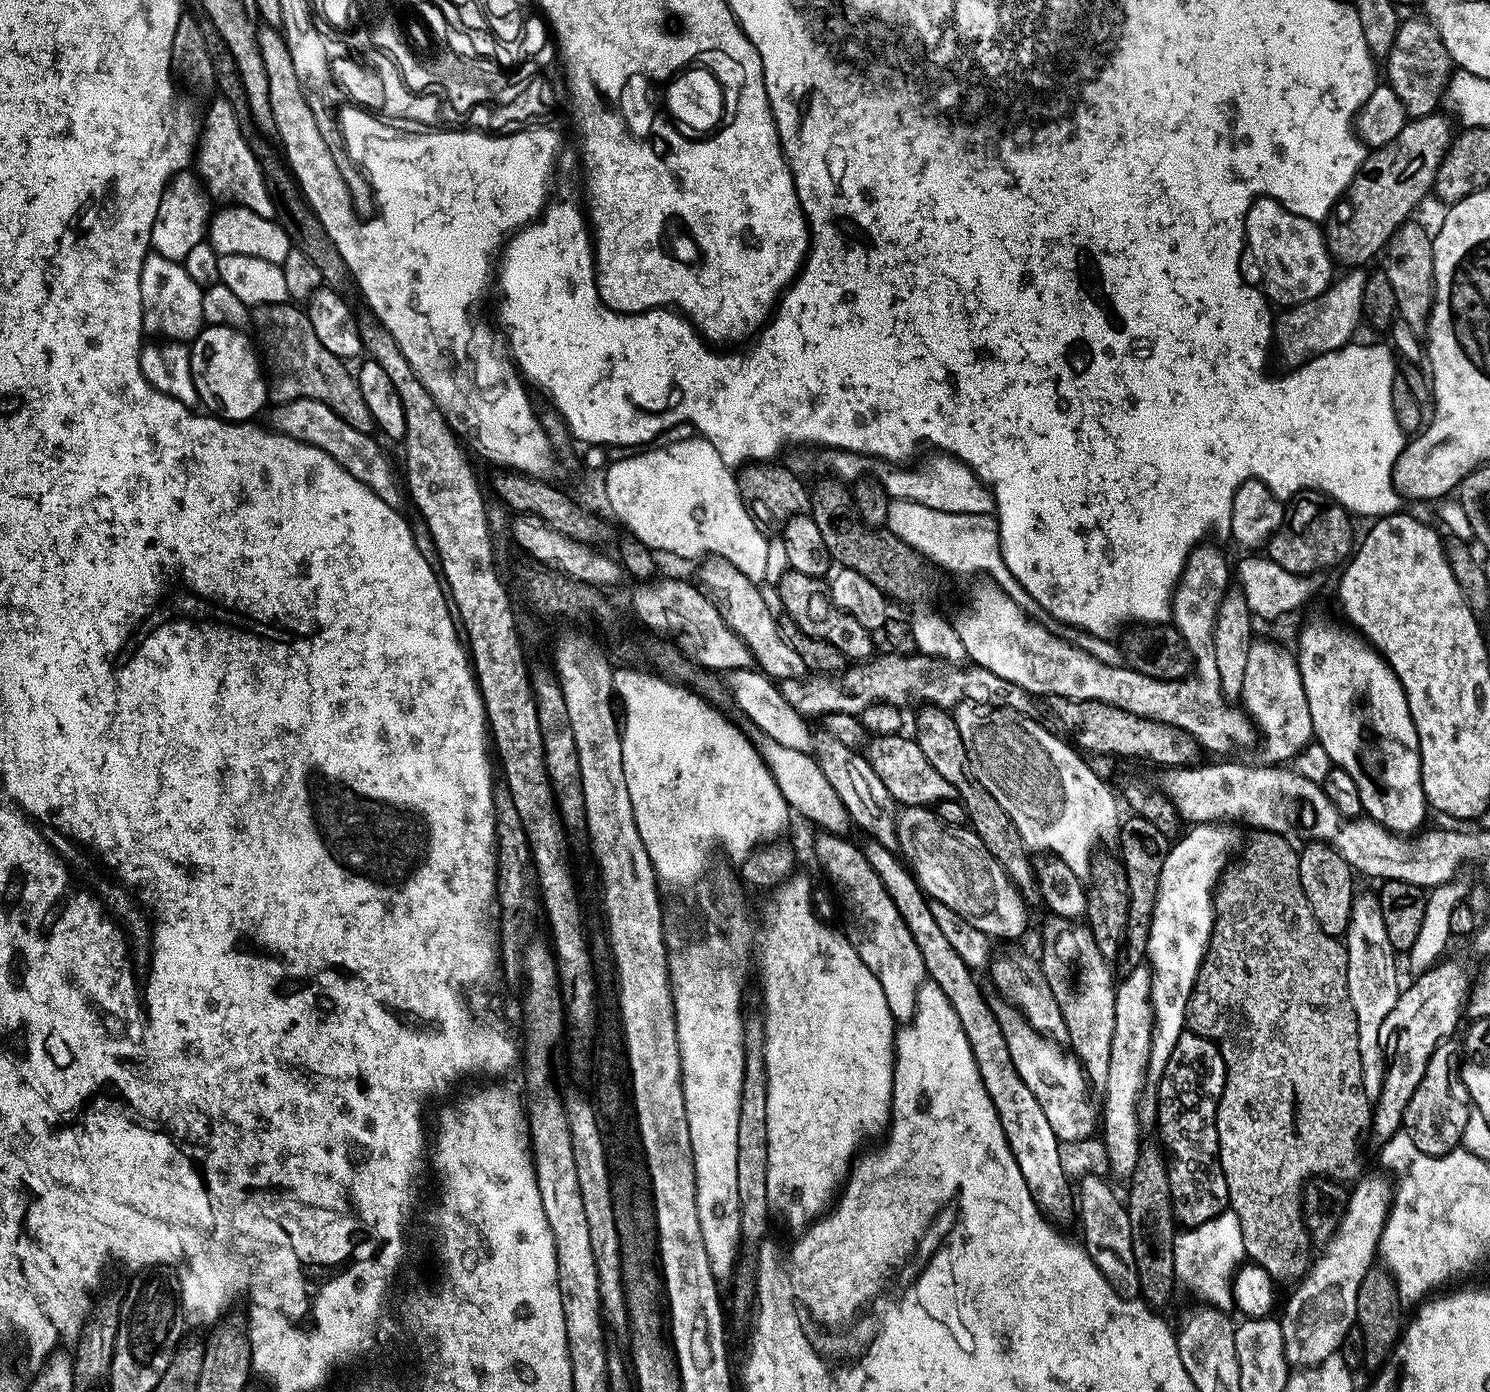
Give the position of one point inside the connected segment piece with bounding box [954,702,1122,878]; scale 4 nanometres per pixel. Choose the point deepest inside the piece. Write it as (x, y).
(1056, 801)

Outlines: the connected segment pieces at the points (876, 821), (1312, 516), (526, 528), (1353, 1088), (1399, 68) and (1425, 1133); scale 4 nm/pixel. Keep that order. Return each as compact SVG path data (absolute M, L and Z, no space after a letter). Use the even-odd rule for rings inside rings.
M826 730L821 731L821 735L819 733L815 737L812 748L812 754L819 762L819 768L834 788L834 792L838 794L838 798L842 800L843 806L846 807L849 821L866 833L869 839L878 841L886 849L897 851L899 849L897 842L898 804L890 796L886 786L882 784L878 774L875 774L873 768L869 766L867 757L857 749L838 742Z
M1308 498L1297 499L1291 505L1293 508L1285 515L1281 527L1269 537L1266 543L1266 556L1296 576L1308 578L1312 576L1311 572L1324 572L1335 564L1343 565L1351 557L1354 551L1354 520L1342 505L1327 498L1304 499Z
M520 514L515 517L512 524L512 534L517 544L524 552L533 556L537 565L550 568L561 576L568 576L571 580L578 580L589 586L605 586L604 584L616 584L622 577L622 568L611 556L603 556L603 551L597 550L591 544L579 544L576 540L566 538L558 530L554 530L545 520L539 516Z
M1253 831L1253 836L1249 838L1248 845L1244 848L1244 853L1240 856L1240 861L1233 863L1231 867L1225 871L1220 877L1216 891L1214 893L1214 907L1216 910L1216 920L1212 923L1212 937L1208 943L1208 953L1204 955L1202 966L1198 970L1198 978L1194 990L1190 994L1190 1002L1188 1003L1188 1019L1186 1021L1187 1031L1196 1032L1200 1036L1204 1036L1208 1040L1212 1040L1216 1044L1222 1058L1225 1060L1225 1086L1221 1092L1220 1103L1216 1107L1215 1127L1218 1134L1219 1155L1221 1168L1224 1171L1226 1178L1226 1186L1228 1187L1228 1203L1230 1211L1238 1218L1238 1222L1242 1226L1242 1242L1244 1243L1244 1255L1251 1263L1257 1264L1262 1270L1266 1270L1266 1274L1270 1274L1273 1281L1292 1280L1296 1282L1303 1277L1304 1273L1310 1267L1310 1255L1308 1256L1307 1248L1310 1248L1308 1239L1308 1231L1304 1225L1304 1218L1300 1214L1300 1198L1304 1190L1304 1185L1317 1179L1323 1178L1326 1180L1335 1180L1337 1182L1355 1181L1361 1175L1360 1172L1360 1139L1363 1138L1364 1132L1369 1131L1372 1123L1373 1105L1370 1103L1367 1094L1364 1093L1360 1083L1362 1082L1362 1062L1358 1054L1358 1026L1354 1018L1354 1010L1350 1006L1350 994L1348 993L1348 949L1339 939L1328 936L1320 929L1318 922L1314 922L1314 914L1310 910L1310 902L1306 902L1306 894L1302 890L1302 878L1300 877L1300 853L1290 841L1280 832L1268 831Z
M1427 18L1420 20L1401 19L1400 29L1394 38L1394 46L1386 61L1388 87L1398 94L1402 106L1409 117L1430 116L1441 107L1442 97L1448 88L1448 82L1454 73L1454 65L1438 30Z
M1441 1042L1428 1060L1426 1074L1414 1090L1404 1111L1403 1131L1427 1156L1445 1156L1461 1143L1466 1128L1470 1101L1468 1091L1460 1077L1461 1057L1452 1042ZM1456 1052L1456 1056L1455 1056Z

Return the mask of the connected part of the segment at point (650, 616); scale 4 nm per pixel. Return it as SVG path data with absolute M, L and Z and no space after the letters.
M653 579L639 585L632 596L636 616L652 632L668 636L672 632L675 647L693 665L716 674L727 674L733 668L751 668L754 659L746 642L723 621L719 607L699 587L684 580Z

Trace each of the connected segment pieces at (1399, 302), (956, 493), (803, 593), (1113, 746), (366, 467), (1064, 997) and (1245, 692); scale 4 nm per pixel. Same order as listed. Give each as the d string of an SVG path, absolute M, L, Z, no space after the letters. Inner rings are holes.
M1405 224L1397 228L1387 249L1388 265L1386 271L1390 278L1390 286L1394 286L1396 311L1399 319L1410 326L1418 334L1428 327L1428 319L1434 306L1436 287L1434 286L1434 254L1432 253L1432 236L1420 224Z
M938 452L932 454L932 457L914 470L904 470L902 468L905 467L902 466L897 468L900 469L890 470L880 477L880 483L891 499L918 502L919 505L943 513L988 515L995 513L996 503L992 492L973 474L972 469L955 456Z
M789 570L778 585L778 591L780 591L780 604L784 607L783 615L790 617L798 626L798 630L814 638L822 638L822 642L830 642L830 646L838 646L845 661L864 662L873 655L873 633L864 628L862 622L837 610L832 604L832 597L823 579Z
M1061 696L1047 697L1048 708L1064 723L1064 728L1069 732L1067 735L1071 741L1082 750L1086 748L1091 754L1101 754L1103 757L1117 758L1116 756L1141 756L1144 760L1153 760L1156 764L1162 764L1165 769L1188 766L1196 759L1198 745L1192 739L1189 732L1183 732L1180 728L1175 728L1169 724L1159 724L1156 720L1147 720L1138 714L1130 714L1121 708L1115 708L1102 702L1093 700L1067 700Z
M298 398L294 402L275 405L271 410L271 427L275 431L303 444L321 448L326 454L330 454L334 462L338 462L350 475L358 478L358 482L362 482L374 494L378 494L378 498L382 498L386 506L399 509L400 503L406 500L406 488L402 483L401 473L397 469L397 473L392 469L383 446L375 440L377 437L373 433L354 430L350 422L342 422L342 418L338 418L338 414L330 410L330 406L314 398Z
M1049 915L1044 924L1044 953L1038 957L1041 972L1048 979L1050 990L1059 1002L1062 1018L1066 1022L1071 1055L1080 1061L1089 1085L1102 1090L1106 1086L1106 1074L1110 1074L1110 1042L1114 1042L1114 1002L1116 1001L1117 981L1112 980L1113 965L1102 958L1102 950L1092 937L1092 929L1087 923L1067 920L1064 917Z
M1253 639L1246 661L1246 682L1242 682L1240 700L1243 711L1258 733L1259 759L1265 765L1283 765L1292 762L1290 760L1297 755L1294 768L1298 774L1317 782L1324 781L1334 765L1326 750L1313 742L1310 702L1306 702L1300 667L1296 665L1296 657L1291 651L1287 652L1268 640ZM1308 743L1309 748L1304 748Z

